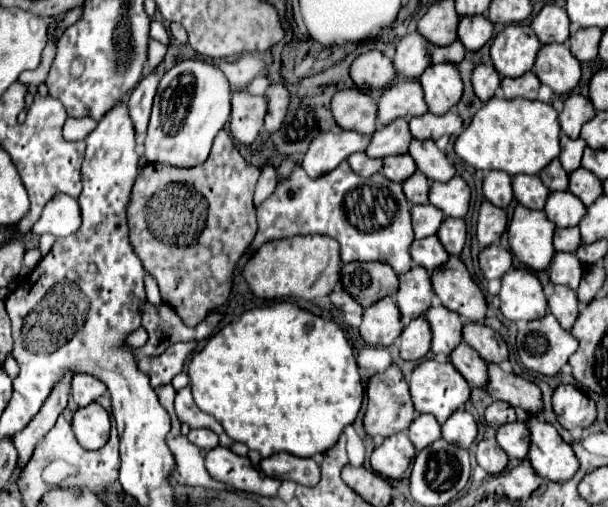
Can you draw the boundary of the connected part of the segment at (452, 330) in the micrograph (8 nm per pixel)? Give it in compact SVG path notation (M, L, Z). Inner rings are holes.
M436 305L426 311L426 319L432 327L432 353L450 357L452 349L462 343L462 317L442 305Z

